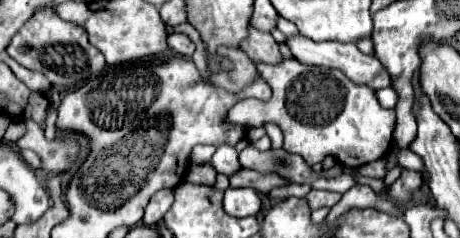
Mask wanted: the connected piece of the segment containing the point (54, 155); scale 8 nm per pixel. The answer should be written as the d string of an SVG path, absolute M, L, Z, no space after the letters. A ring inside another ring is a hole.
M27 120L25 124L27 124L27 132L23 138L17 140L17 146L21 150L23 148L33 150L41 158L41 164L43 164L41 168L45 172L59 174L63 170L73 168L79 162L79 158L85 150L83 136L59 134L53 140L45 140L43 130L33 120Z

